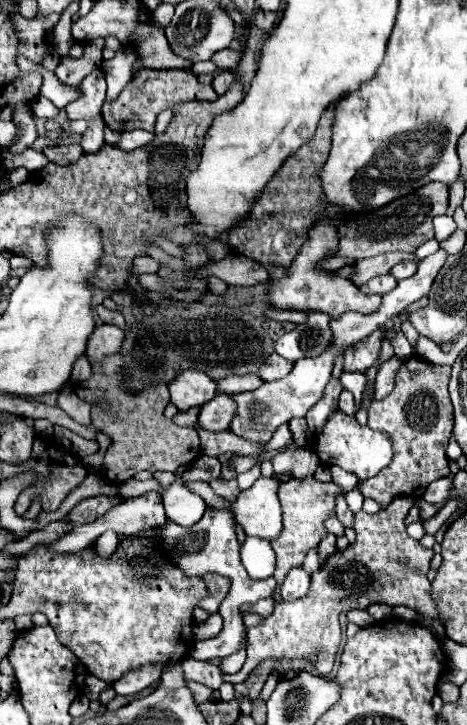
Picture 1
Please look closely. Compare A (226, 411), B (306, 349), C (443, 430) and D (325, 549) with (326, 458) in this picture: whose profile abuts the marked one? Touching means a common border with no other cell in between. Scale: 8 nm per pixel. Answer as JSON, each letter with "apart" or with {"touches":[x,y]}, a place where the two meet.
{"A":"apart","B":"apart","C":{"touches":[391,448]},"D":"apart"}

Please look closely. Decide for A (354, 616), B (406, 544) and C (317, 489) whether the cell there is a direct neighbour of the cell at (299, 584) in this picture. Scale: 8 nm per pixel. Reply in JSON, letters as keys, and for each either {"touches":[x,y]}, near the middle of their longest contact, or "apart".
{"A":"apart","B":{"touches":[302,596]},"C":{"touches":[289,571]}}

